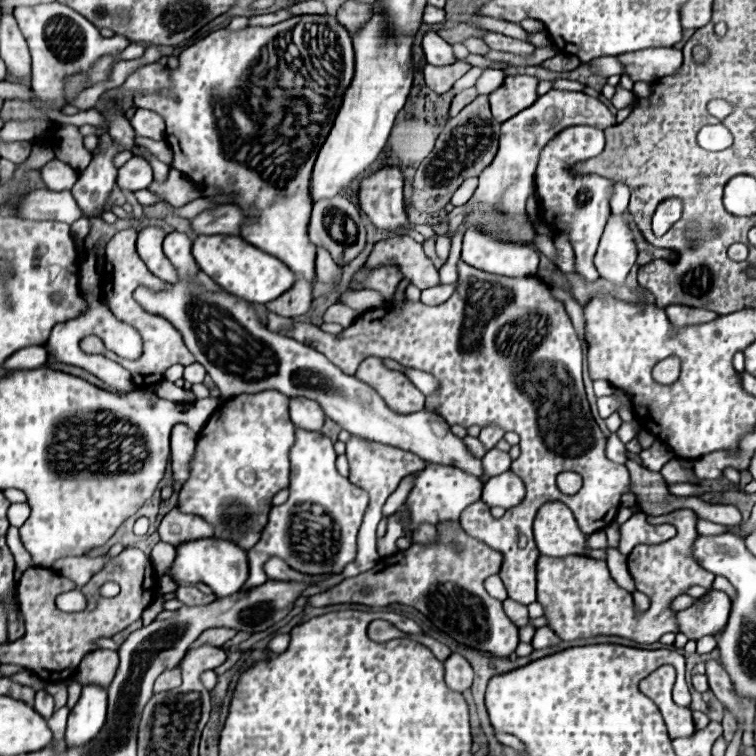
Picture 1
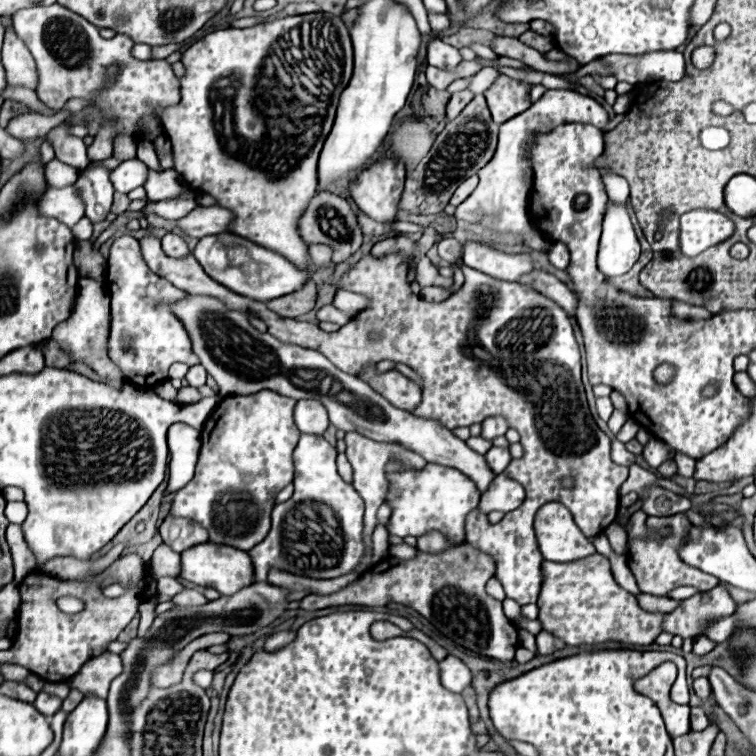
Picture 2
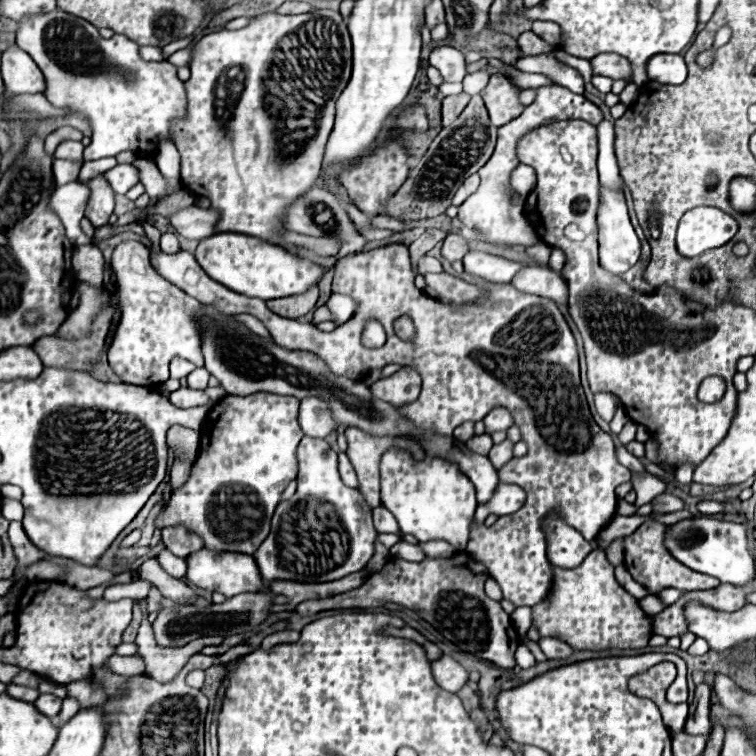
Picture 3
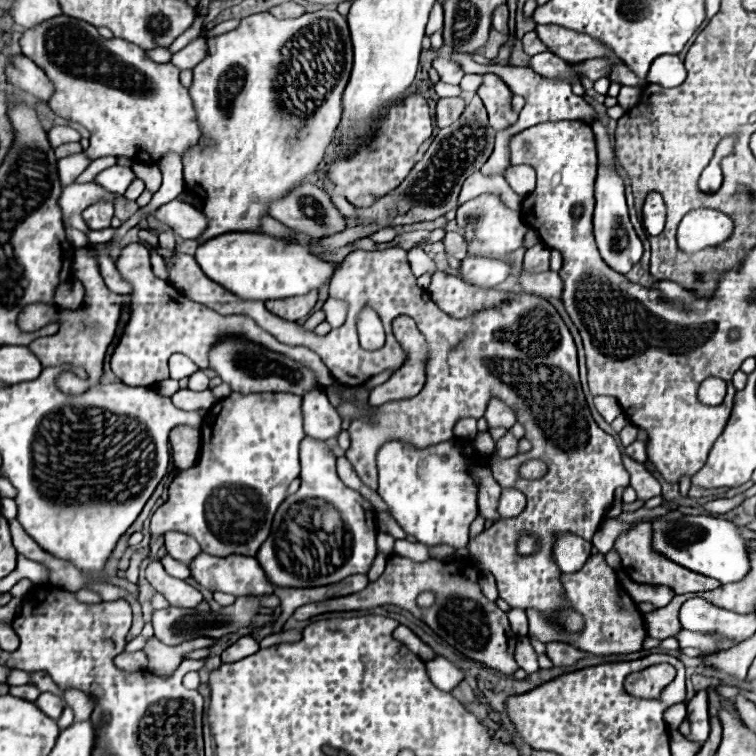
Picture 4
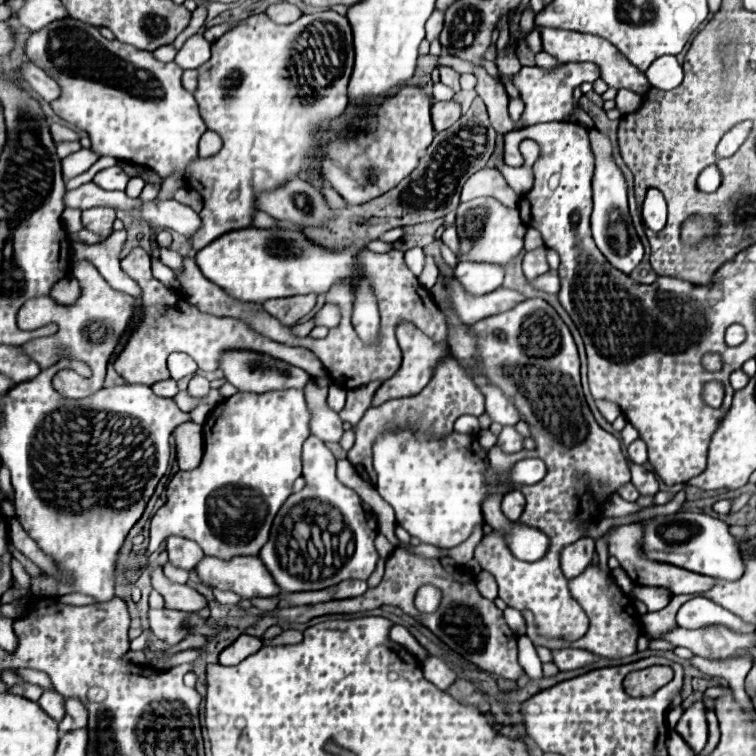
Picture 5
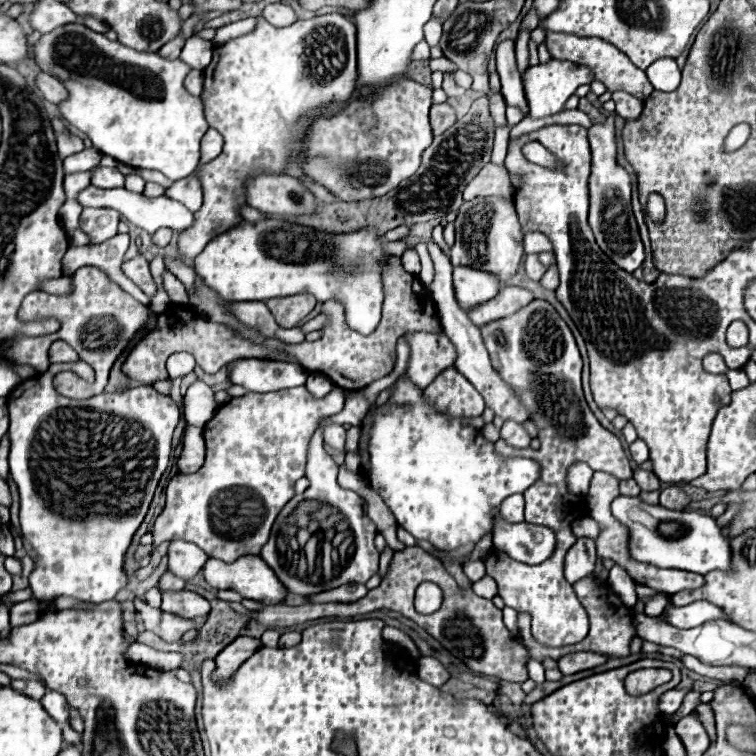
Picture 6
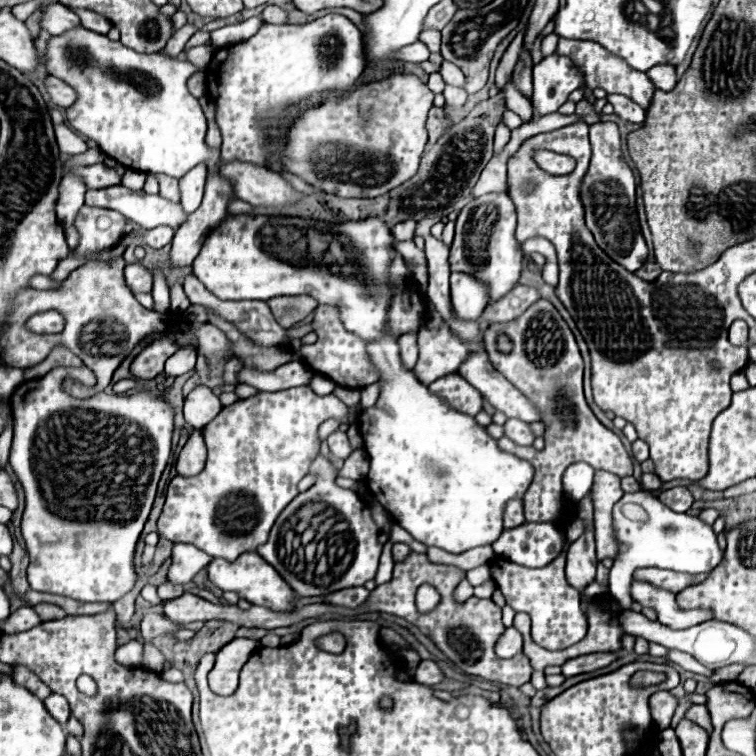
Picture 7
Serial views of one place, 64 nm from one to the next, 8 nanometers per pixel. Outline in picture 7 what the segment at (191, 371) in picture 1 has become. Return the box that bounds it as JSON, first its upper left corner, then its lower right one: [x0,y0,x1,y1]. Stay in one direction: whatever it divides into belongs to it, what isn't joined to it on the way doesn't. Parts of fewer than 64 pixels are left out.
[184,386,222,428]

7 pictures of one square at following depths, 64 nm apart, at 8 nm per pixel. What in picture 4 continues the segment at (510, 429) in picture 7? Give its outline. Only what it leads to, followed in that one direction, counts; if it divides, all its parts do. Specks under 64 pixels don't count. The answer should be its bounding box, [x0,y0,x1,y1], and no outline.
[496,430,518,458]

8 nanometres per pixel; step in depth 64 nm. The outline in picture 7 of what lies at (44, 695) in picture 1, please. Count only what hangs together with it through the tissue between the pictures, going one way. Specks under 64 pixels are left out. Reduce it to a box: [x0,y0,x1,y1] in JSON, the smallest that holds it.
[46,694,70,724]

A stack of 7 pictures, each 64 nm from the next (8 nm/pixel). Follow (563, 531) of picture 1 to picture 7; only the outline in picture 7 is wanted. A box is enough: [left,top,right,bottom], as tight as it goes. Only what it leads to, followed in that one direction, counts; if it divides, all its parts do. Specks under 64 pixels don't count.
[566,524,596,590]

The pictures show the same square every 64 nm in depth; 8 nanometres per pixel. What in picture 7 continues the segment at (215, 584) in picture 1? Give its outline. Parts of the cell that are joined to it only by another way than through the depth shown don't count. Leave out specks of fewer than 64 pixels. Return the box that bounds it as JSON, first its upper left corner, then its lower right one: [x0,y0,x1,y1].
[208,552,296,612]

